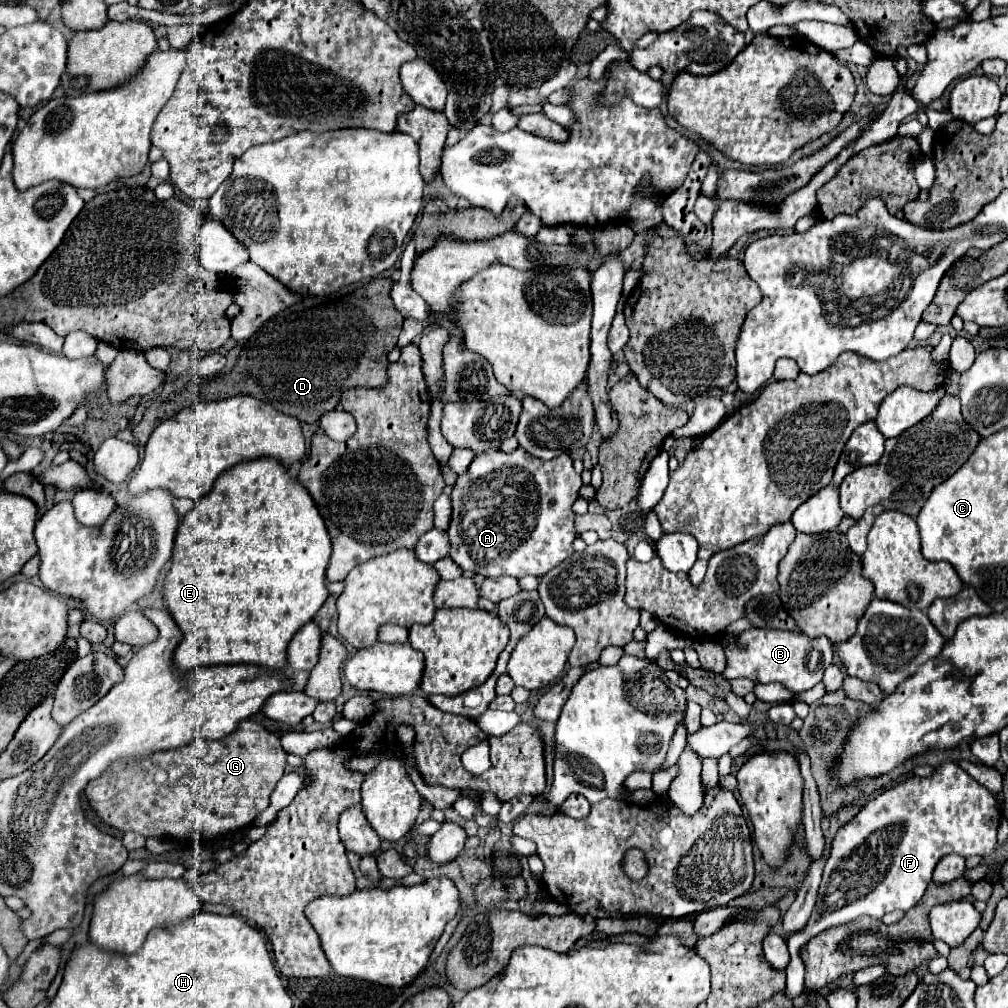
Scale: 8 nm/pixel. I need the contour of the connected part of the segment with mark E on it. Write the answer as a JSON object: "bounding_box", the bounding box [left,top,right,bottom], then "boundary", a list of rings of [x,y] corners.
{"bounding_box":[165,458,331,672],"boundary":[[[257,458],[249,462],[241,462],[229,470],[225,470],[217,482],[213,484],[213,490],[201,498],[195,508],[183,518],[181,526],[177,528],[175,546],[173,546],[173,558],[171,558],[171,572],[165,580],[165,604],[177,626],[183,630],[183,640],[175,650],[175,666],[181,672],[191,670],[193,666],[217,666],[217,664],[259,664],[269,666],[275,670],[281,670],[287,664],[287,646],[293,638],[293,634],[307,622],[313,620],[315,612],[323,606],[323,602],[329,596],[325,570],[331,556],[331,540],[327,534],[327,528],[323,524],[323,518],[319,516],[319,510],[315,506],[315,500],[309,496],[307,488],[297,482],[293,476],[289,476],[289,468],[285,468],[275,458]]]}

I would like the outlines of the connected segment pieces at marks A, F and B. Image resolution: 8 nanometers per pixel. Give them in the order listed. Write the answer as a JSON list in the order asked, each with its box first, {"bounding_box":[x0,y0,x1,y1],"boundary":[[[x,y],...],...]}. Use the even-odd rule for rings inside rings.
[{"bounding_box":[449,446,583,576],"boundary":[[[521,446],[511,454],[501,450],[477,454],[467,474],[453,486],[449,556],[463,570],[475,570],[481,576],[545,576],[573,554],[571,542],[577,534],[571,506],[581,486],[583,480],[573,470],[569,454],[547,462],[525,454]]]},{"bounding_box":[785,762,1001,1000],"boundary":[[[953,762],[941,764],[929,778],[909,778],[871,798],[849,824],[839,828],[823,872],[817,906],[805,928],[787,938],[791,956],[785,970],[787,1000],[803,994],[801,950],[811,938],[859,916],[881,920],[893,910],[907,912],[925,894],[933,868],[943,856],[985,856],[995,850],[1001,816],[999,800]]]},{"bounding_box":[723,628,833,692],"boundary":[[[751,628],[739,636],[737,644],[727,644],[725,648],[727,668],[723,676],[731,678],[749,678],[755,684],[769,684],[781,682],[791,692],[805,692],[811,690],[815,684],[821,682],[825,668],[833,662],[833,644],[829,638],[809,638],[801,632],[781,632],[781,630],[767,630],[767,628]]]}]

